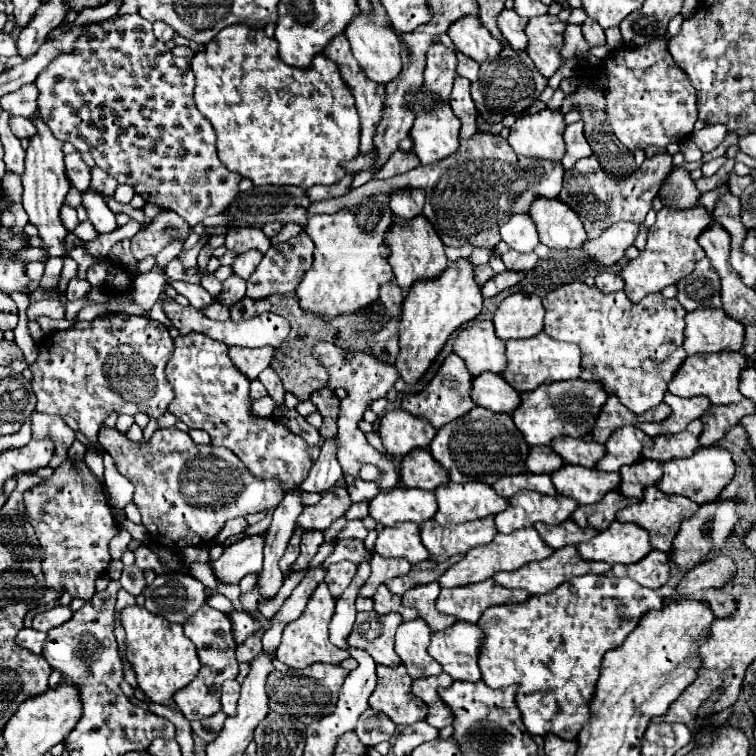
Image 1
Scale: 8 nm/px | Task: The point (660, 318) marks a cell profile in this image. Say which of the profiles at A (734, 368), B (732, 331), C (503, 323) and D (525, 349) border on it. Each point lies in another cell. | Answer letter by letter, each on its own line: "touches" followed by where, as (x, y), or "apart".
A: touches (674, 372)
B: touches (683, 335)
C: touches (544, 315)
D: touches (569, 342)

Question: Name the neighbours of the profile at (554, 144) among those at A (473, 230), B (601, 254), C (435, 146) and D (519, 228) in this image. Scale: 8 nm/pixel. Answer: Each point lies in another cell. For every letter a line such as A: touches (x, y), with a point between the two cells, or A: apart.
A: touches (528, 157)
B: apart
C: apart
D: apart

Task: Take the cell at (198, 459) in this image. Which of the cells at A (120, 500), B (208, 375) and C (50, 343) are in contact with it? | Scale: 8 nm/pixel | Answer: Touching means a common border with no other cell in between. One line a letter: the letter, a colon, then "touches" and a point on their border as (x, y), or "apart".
A: touches (117, 471)
B: touches (246, 466)
C: touches (97, 433)

